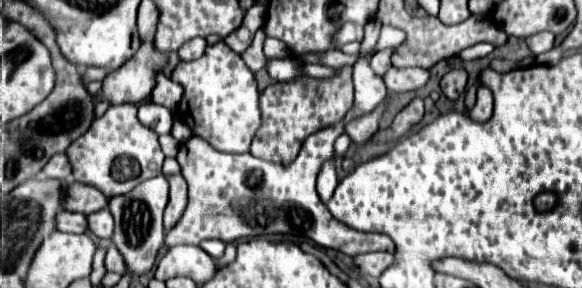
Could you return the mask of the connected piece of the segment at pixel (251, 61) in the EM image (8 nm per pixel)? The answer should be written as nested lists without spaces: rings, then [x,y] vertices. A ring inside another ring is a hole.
[[[263,28],[255,34],[253,38],[253,44],[241,54],[241,58],[245,60],[245,64],[249,66],[251,72],[257,72],[265,66],[265,54],[263,54],[263,40],[265,40],[265,32]]]

